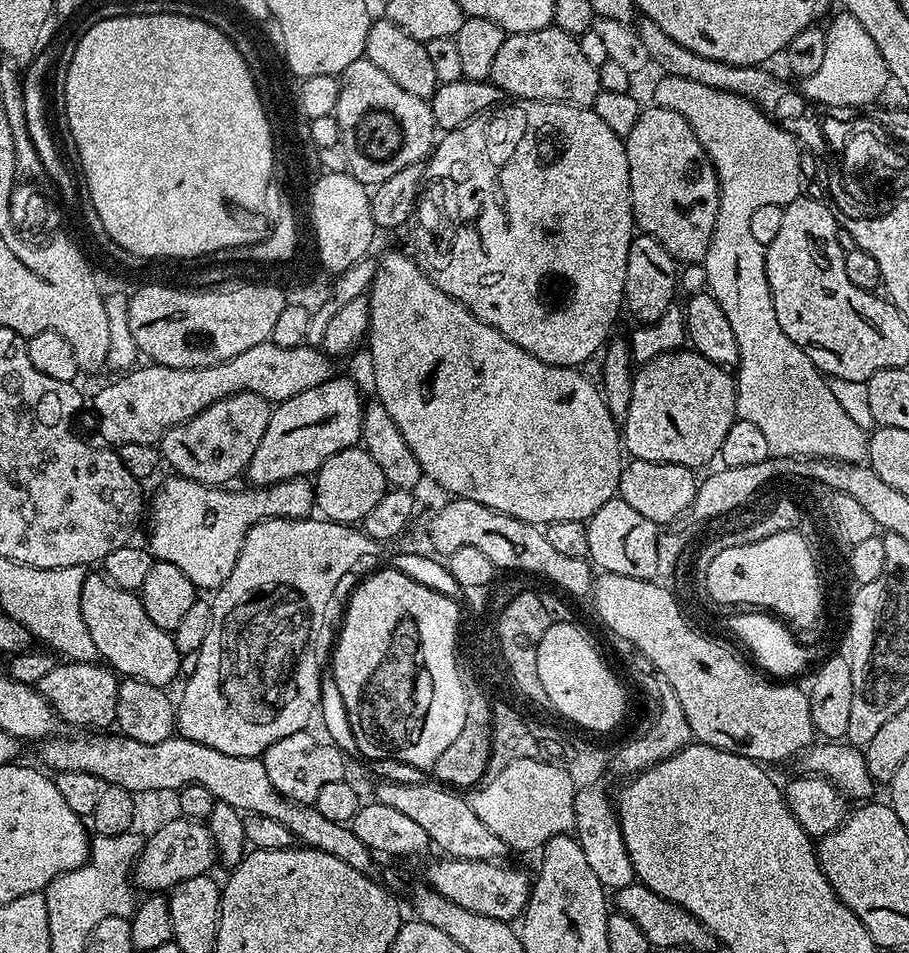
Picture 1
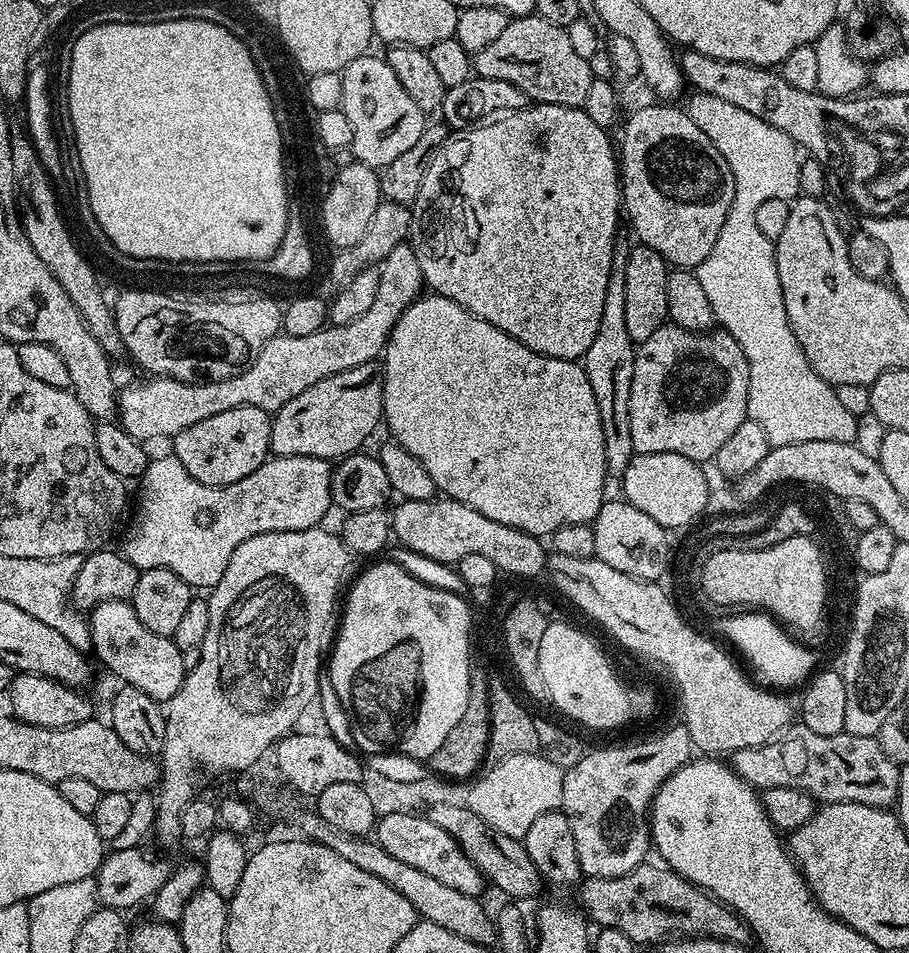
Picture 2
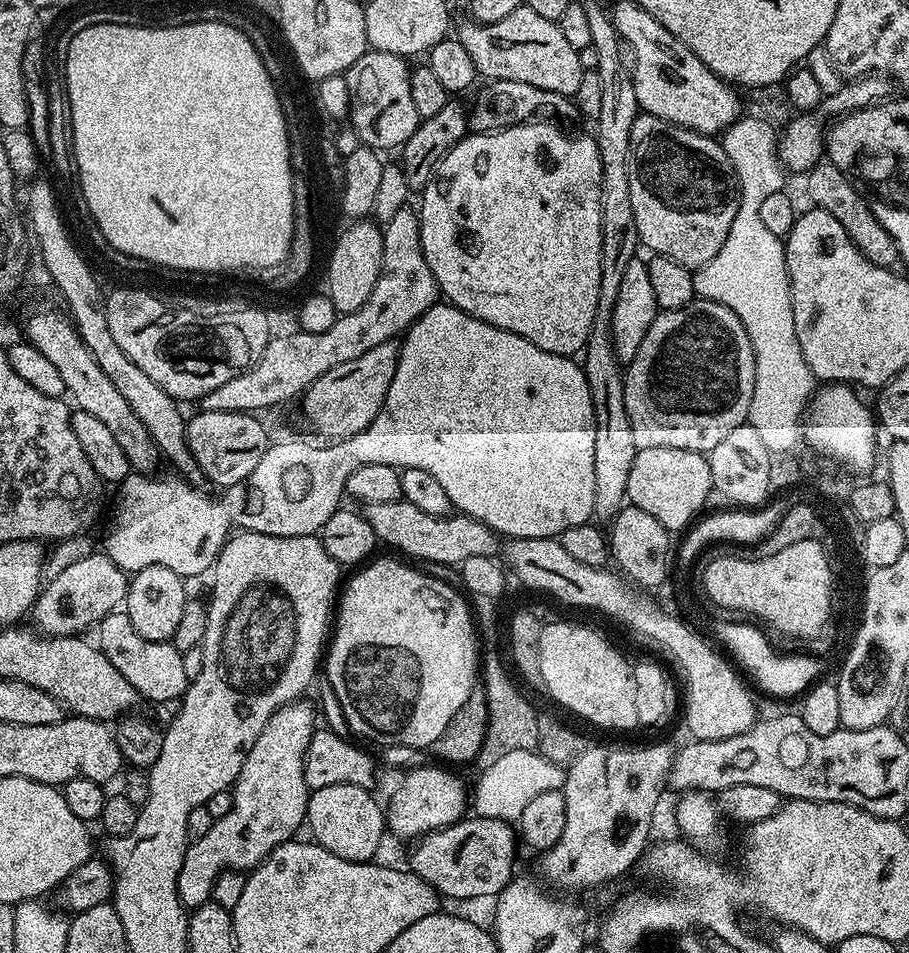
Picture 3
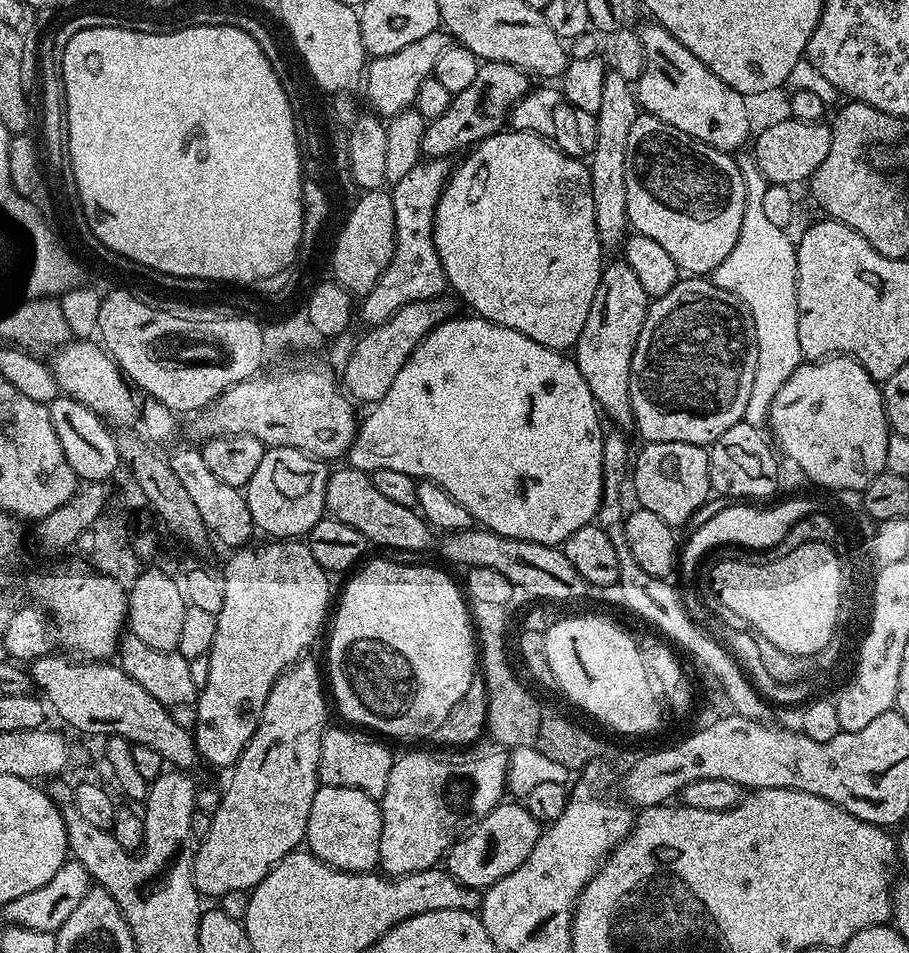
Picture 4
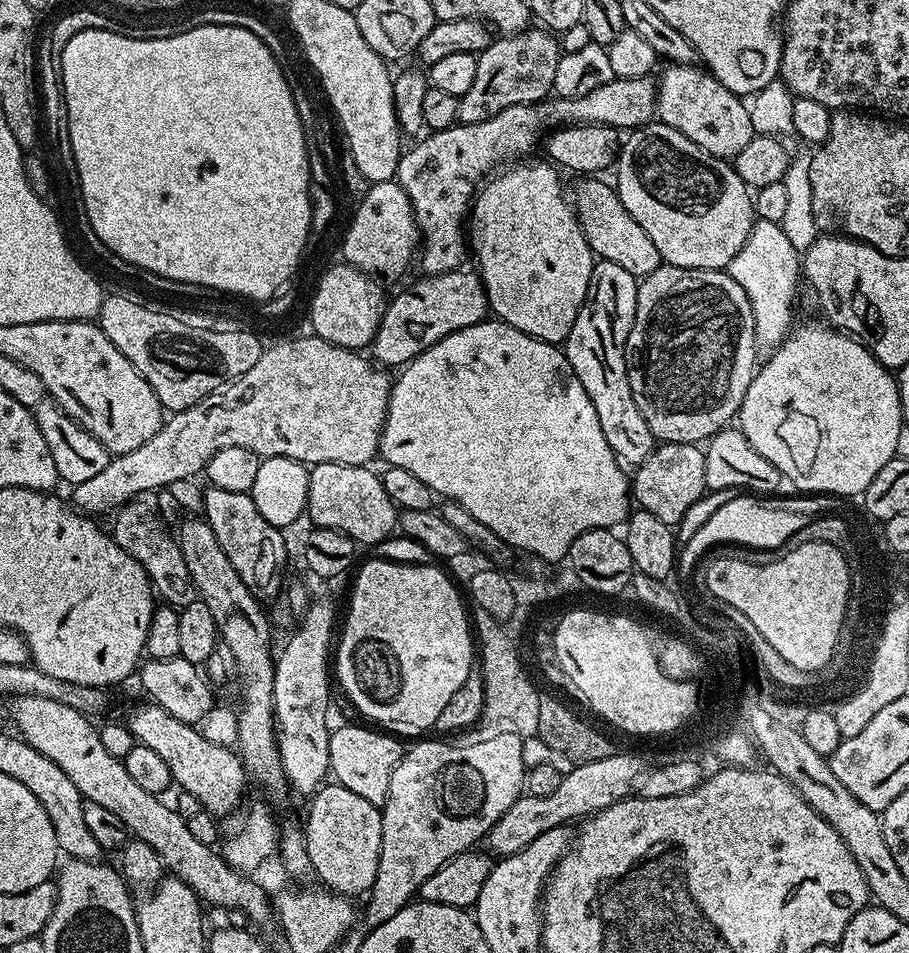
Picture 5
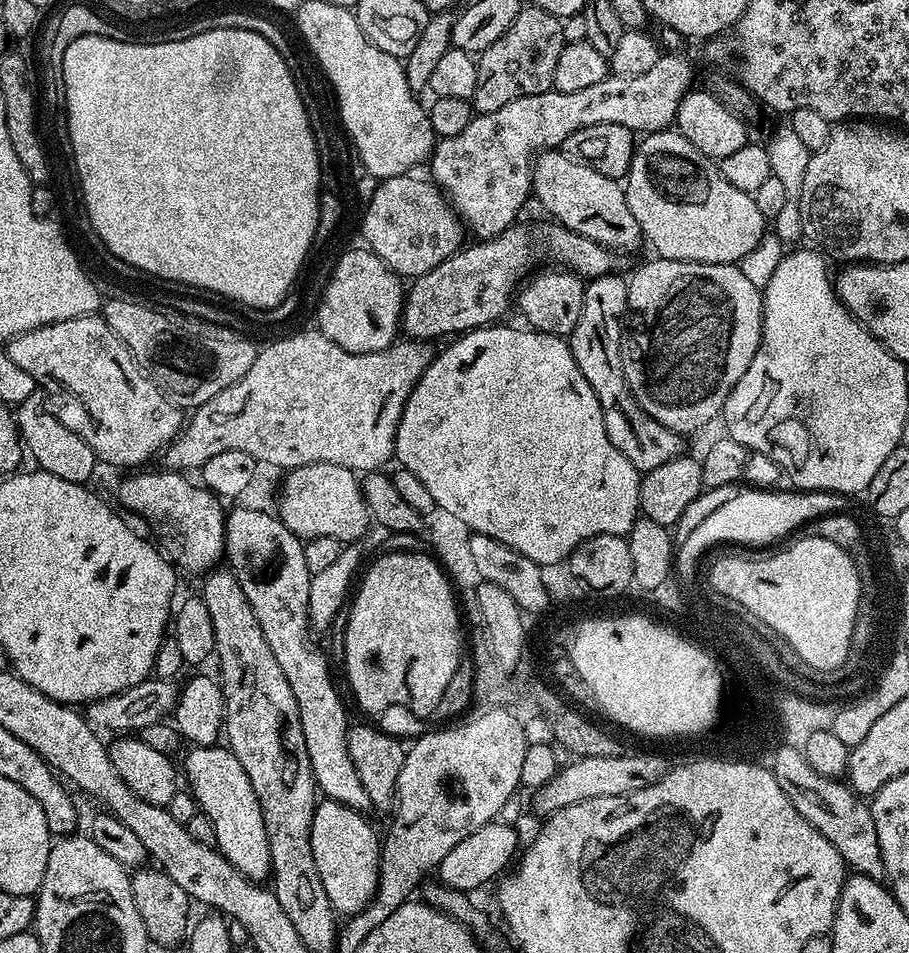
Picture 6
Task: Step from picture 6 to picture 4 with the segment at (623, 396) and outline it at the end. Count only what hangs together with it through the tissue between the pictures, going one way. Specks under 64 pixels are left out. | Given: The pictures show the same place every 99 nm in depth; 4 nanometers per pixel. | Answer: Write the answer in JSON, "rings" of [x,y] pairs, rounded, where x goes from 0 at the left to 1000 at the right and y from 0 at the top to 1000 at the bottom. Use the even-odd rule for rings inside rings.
{"rings":[[[685,275],[673,277],[670,281],[668,278],[661,284],[653,317],[649,317],[649,329],[645,329],[645,342],[640,342],[640,350],[631,366],[634,383],[640,397],[645,397],[645,405],[649,405],[657,429],[668,440],[670,437],[678,444],[674,446],[682,451],[694,450],[697,445],[693,422],[693,388],[714,318],[715,313],[711,304],[706,304],[706,296],[702,296],[702,288],[697,288],[693,278]]]}

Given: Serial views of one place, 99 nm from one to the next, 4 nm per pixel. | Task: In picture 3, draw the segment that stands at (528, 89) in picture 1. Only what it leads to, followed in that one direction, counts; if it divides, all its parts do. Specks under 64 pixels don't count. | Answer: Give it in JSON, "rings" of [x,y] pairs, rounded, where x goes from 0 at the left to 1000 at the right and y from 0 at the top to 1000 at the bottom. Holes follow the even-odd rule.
{"rings":[[[573,6],[547,25],[514,24],[507,27],[504,40],[508,48],[513,48],[529,81],[537,80],[538,85],[583,86],[583,90],[633,102],[642,75],[636,69],[635,50],[623,44],[613,22],[596,19],[596,15],[587,15],[587,10]]]}

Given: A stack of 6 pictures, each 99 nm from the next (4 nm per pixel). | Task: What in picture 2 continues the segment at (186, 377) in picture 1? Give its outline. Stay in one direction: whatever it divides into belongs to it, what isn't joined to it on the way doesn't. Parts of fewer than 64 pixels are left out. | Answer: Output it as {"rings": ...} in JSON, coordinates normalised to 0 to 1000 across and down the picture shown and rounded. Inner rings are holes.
{"rings":[[[443,254],[433,258],[416,278],[416,308],[411,308],[411,321],[403,325],[398,334],[389,334],[389,338],[365,340],[349,346],[345,350],[337,350],[332,355],[323,355],[306,350],[288,363],[288,367],[277,377],[277,381],[267,390],[257,392],[253,397],[243,399],[226,399],[223,401],[208,401],[193,399],[186,395],[167,395],[145,403],[133,410],[130,416],[130,444],[146,458],[149,462],[164,464],[171,458],[193,460],[200,451],[213,447],[213,443],[222,443],[226,439],[235,439],[235,434],[244,434],[244,430],[257,430],[264,424],[284,426],[296,434],[308,431],[319,418],[328,418],[332,409],[341,409],[345,401],[354,401],[354,397],[363,397],[367,392],[376,392],[376,388],[389,388],[389,384],[410,381],[421,370],[427,362],[427,352],[431,349],[433,338],[442,332],[447,324],[461,315],[469,299],[464,279],[460,279],[460,267],[453,261],[452,255]]]}

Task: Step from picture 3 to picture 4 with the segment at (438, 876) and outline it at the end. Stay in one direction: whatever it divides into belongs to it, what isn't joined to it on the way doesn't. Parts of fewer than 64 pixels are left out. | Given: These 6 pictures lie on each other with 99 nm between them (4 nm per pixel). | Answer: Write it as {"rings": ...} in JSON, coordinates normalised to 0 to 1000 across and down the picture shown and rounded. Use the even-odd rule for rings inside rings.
{"rings":[[[559,843],[547,844],[539,854],[535,854],[535,858],[509,874],[493,894],[491,913],[509,932],[536,934],[543,925],[557,921],[557,917],[570,913],[570,909],[583,900],[583,892],[587,892],[587,884],[592,884],[596,872],[595,861],[590,860],[575,843]]]}

